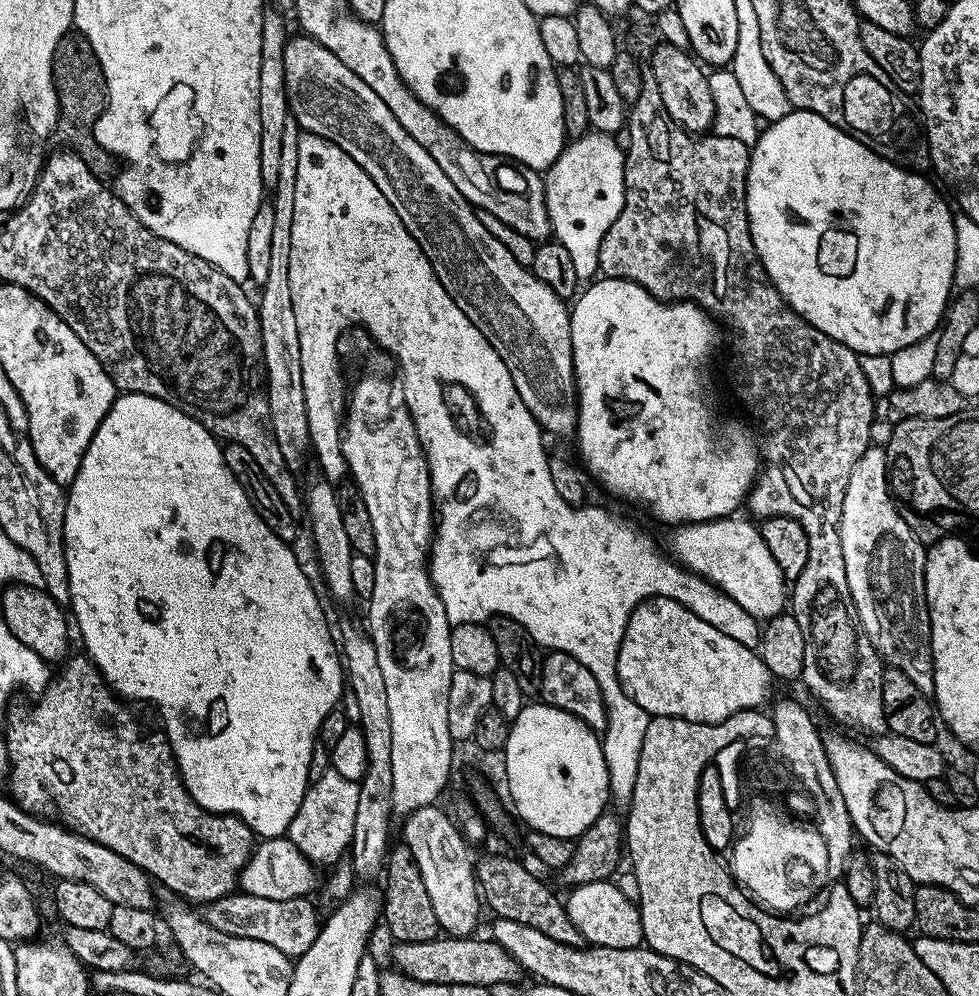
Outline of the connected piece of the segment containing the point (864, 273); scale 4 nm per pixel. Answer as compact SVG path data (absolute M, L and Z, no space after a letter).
M793 110L781 120L769 123L761 131L755 144L751 145L746 206L752 241L766 274L772 279L772 285L802 319L810 322L810 326L842 342L851 352L864 358L884 355L887 357L906 346L918 343L919 340L925 340L941 327L954 292L956 278L956 221L954 212L948 209L947 202L936 193L935 186L924 174L901 168L900 165L874 154L874 150L855 140L848 132L843 132L842 129L826 122L826 118L818 114Z

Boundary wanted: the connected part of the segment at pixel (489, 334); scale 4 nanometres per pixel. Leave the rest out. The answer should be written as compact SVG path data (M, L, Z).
M303 34L293 35L284 48L284 65L286 66L286 94L288 95L288 110L291 119L299 124L304 132L326 138L334 142L370 178L374 178L374 186L386 194L390 206L402 218L402 226L414 234L418 246L426 254L430 266L434 266L434 274L438 274L438 282L454 298L454 302L482 330L482 334L489 341L494 352L500 353L500 360L506 362L508 376L514 378L516 383L516 395L524 408L530 410L530 414L540 424L545 433L553 432L556 436L571 437L576 431L576 413L578 404L576 398L576 375L572 365L572 339L570 338L569 305L546 282L542 282L532 273L531 268L524 268L514 259L514 254L486 226L482 226L480 214L472 207L472 203L462 194L458 194L458 186L442 174L442 166L426 154L426 149L406 130L402 128L402 122L394 118L390 106L386 101L378 98L350 66L346 66L338 54L326 50L318 41Z

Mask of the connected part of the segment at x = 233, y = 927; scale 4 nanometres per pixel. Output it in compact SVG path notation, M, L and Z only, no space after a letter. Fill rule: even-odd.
M239 890L233 892L231 896L223 896L203 905L202 915L206 923L214 926L214 930L222 930L222 934L234 934L234 938L254 938L254 942L267 942L269 946L282 950L282 954L286 954L289 958L298 958L306 954L310 946L314 946L314 938L318 938L322 923L321 913L311 899L302 896L295 896L289 900L258 898Z

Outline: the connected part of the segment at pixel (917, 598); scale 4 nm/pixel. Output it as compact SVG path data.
M869 446L858 458L854 470L850 474L850 486L846 486L846 498L842 502L842 518L840 519L840 541L842 542L842 562L846 562L846 582L852 595L852 601L856 607L856 618L860 622L860 629L870 638L874 650L880 655L881 661L889 668L902 670L922 694L931 697L934 693L934 662L932 661L932 631L930 630L930 614L928 613L928 603L926 602L926 590L924 589L924 558L926 555L925 545L912 531L910 526L900 516L896 508L896 501L888 486L888 457L883 447Z

